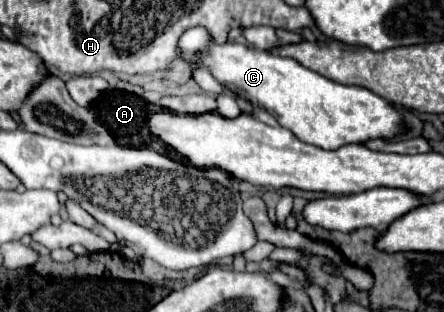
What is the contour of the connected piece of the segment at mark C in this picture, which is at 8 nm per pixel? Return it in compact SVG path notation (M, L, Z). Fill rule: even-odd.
M204 26L184 30L178 40L178 50L184 62L206 68L238 98L270 112L280 126L292 130L308 144L320 144L320 148L340 148L340 144L348 142L362 144L370 138L392 138L402 128L402 116L398 110L374 92L328 80L292 58L256 50L238 42L218 44Z

